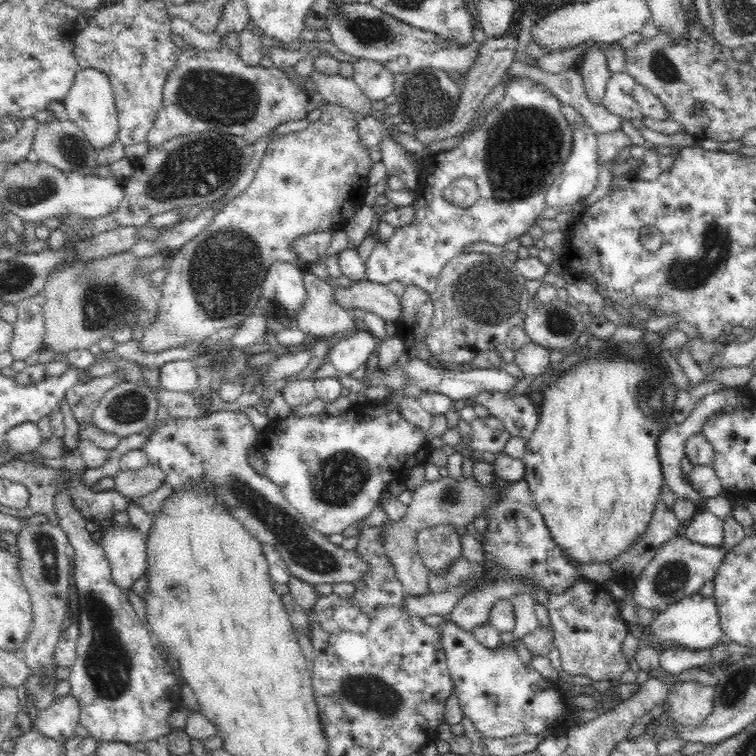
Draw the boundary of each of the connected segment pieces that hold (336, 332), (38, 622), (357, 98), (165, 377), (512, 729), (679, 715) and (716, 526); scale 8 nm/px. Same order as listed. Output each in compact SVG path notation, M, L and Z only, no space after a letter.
M309 270L303 273L303 278L308 298L296 316L296 328L324 339L339 339L341 336L346 339L356 335L359 331L355 318L336 304L333 288Z
M41 523L22 529L17 535L19 569L25 587L31 596L33 622L31 631L23 642L21 657L28 667L28 680L24 680L26 699L36 713L47 710L59 698L56 696L59 680L56 675L55 648L62 632L62 622L68 616L68 591L70 590L70 560L66 555L69 538L66 531L54 523Z
M312 70L312 83L316 85L316 91L322 95L324 101L337 104L351 110L356 117L368 118L372 116L373 100L364 94L359 87L357 78L344 78L339 73L334 76L324 76Z
M192 359L173 360L159 368L161 388L174 392L197 393L199 382L197 367L199 362Z
M450 614L444 615L439 624L439 641L452 678L453 694L460 701L462 713L476 725L483 738L498 739L519 735L540 737L543 732L550 732L550 728L557 726L568 712L565 706L566 694L560 690L557 682L543 678L530 664L524 663L512 644L502 644L495 649L483 647L473 631L460 627L452 621Z
M698 682L676 683L675 690L665 702L666 710L674 724L688 729L696 729L705 724L715 708L715 686L702 686Z
M700 510L688 522L685 537L702 546L720 548L724 544L723 521L709 510Z

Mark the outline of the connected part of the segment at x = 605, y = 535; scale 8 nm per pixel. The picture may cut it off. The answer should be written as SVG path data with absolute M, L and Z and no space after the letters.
M614 349L612 352L597 352L593 356L588 356L577 365L564 370L563 374L559 372L555 377L556 382L549 382L542 388L544 396L542 412L539 413L538 424L527 442L525 455L521 458L525 466L524 478L533 494L536 509L542 515L552 540L564 554L570 557L570 562L579 564L579 566L598 564L598 562L609 564L612 560L616 560L620 554L624 554L648 530L648 524L654 516L654 508L664 484L655 444L660 430L671 424L669 421L670 413L672 412L677 387L670 380L671 373L658 352L650 352L649 359L647 357L641 360L635 360L634 358L626 360L621 351L621 349L617 349L615 352Z

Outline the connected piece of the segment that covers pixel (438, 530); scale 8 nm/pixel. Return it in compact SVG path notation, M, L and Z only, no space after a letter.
M451 524L420 530L415 544L428 570L443 571L452 561L462 557L459 535Z

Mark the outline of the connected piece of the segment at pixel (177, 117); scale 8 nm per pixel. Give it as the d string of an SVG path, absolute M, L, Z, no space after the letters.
M223 43L217 50L204 50L194 46L182 51L177 58L176 66L168 73L163 84L162 96L162 104L145 138L145 143L150 149L175 136L209 130L242 136L254 144L260 136L264 136L280 124L305 118L309 113L310 102L307 92L300 85L296 85L284 69L266 68L262 65L256 68L248 66L241 61L238 52L232 52L223 46Z

